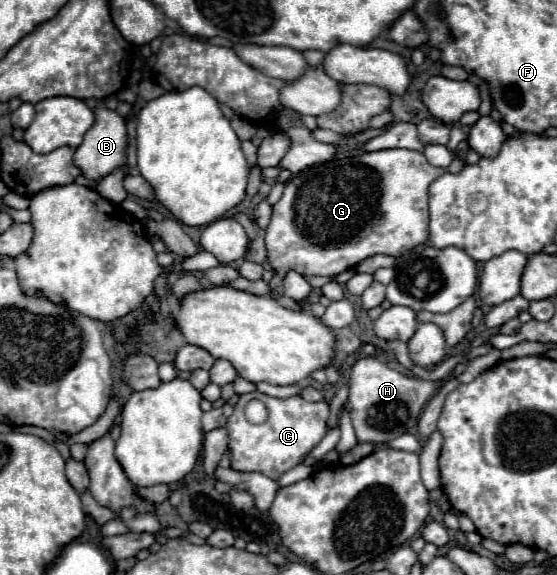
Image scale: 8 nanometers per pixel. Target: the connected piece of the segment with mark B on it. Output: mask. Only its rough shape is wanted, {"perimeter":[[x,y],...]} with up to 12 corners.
{"perimeter":[[95,109],[95,125],[75,151],[89,179],[127,161],[125,119]]}

